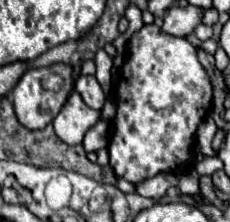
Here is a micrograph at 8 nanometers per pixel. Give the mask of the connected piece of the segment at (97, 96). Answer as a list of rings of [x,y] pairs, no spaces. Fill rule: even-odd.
[[[80,75],[76,79],[76,91],[80,91],[80,95],[88,107],[92,107],[96,111],[102,109],[106,95],[104,95],[104,91],[94,75]]]

